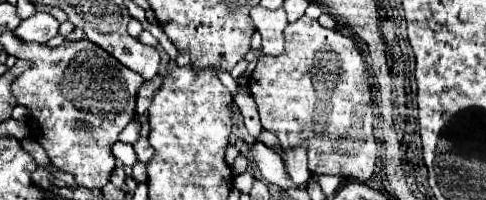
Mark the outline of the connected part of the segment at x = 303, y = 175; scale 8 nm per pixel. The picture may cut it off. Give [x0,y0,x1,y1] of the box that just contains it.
[278,146,310,184]

